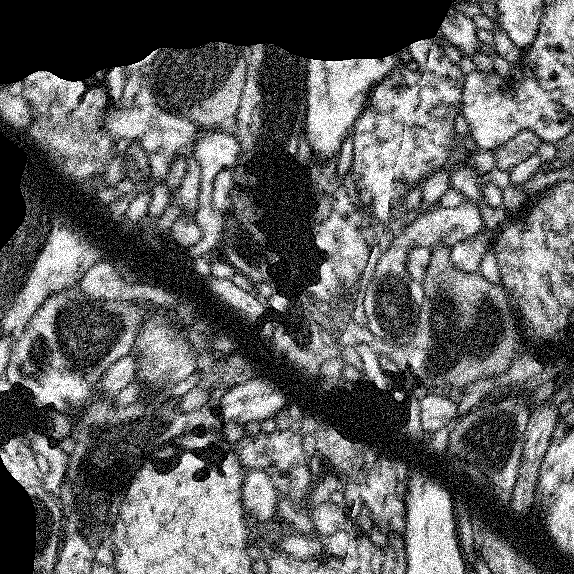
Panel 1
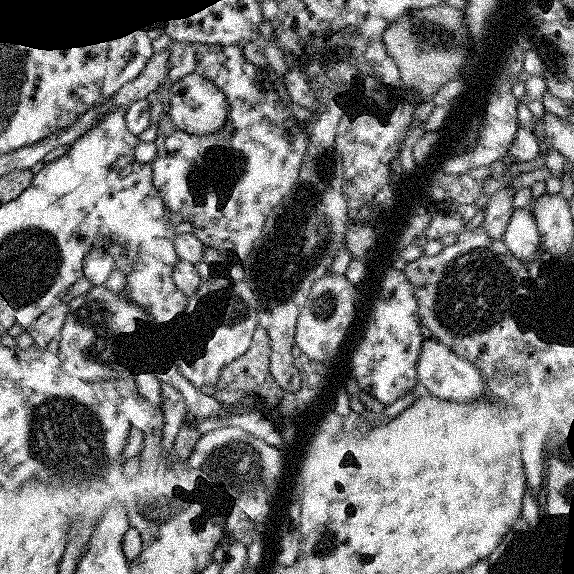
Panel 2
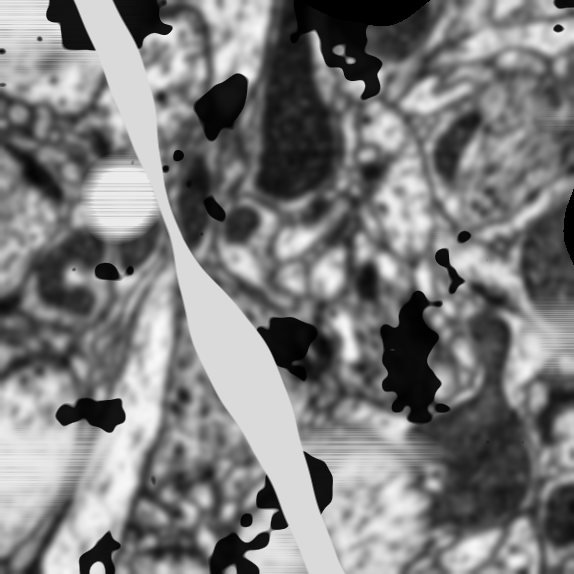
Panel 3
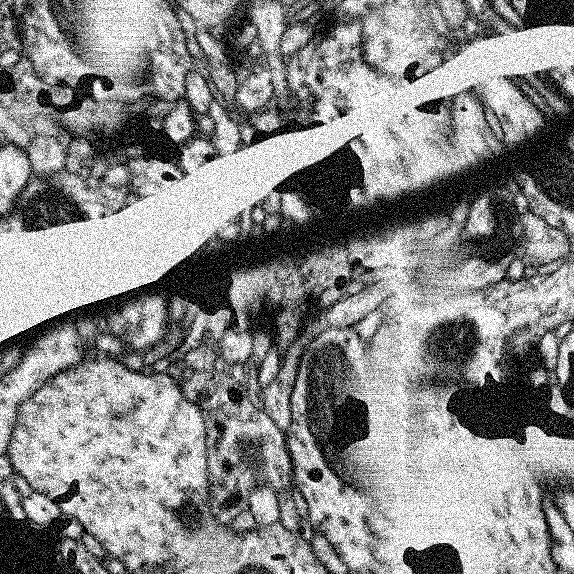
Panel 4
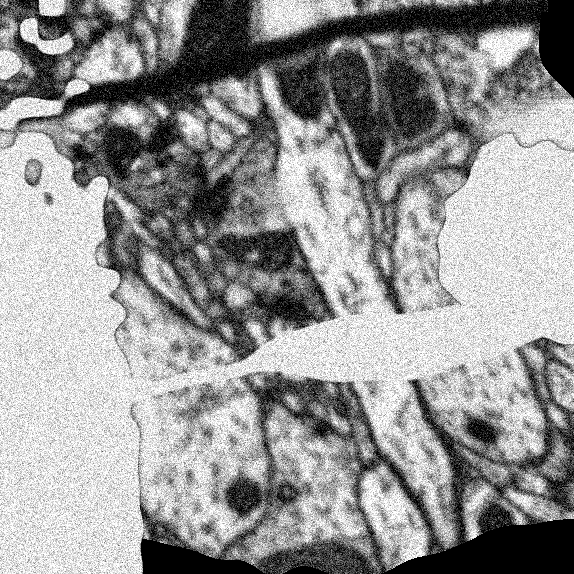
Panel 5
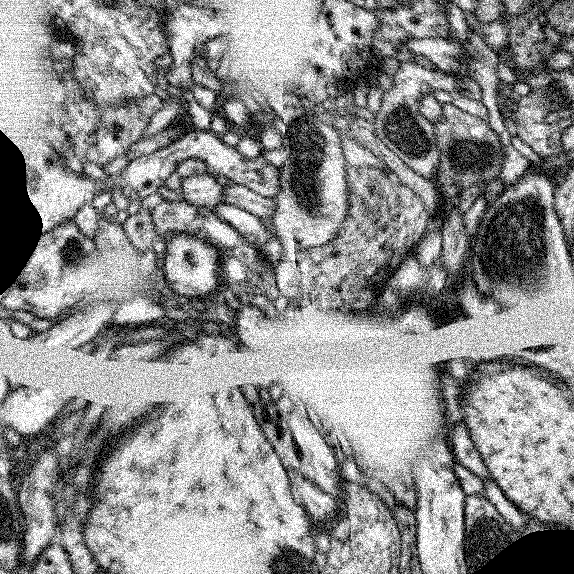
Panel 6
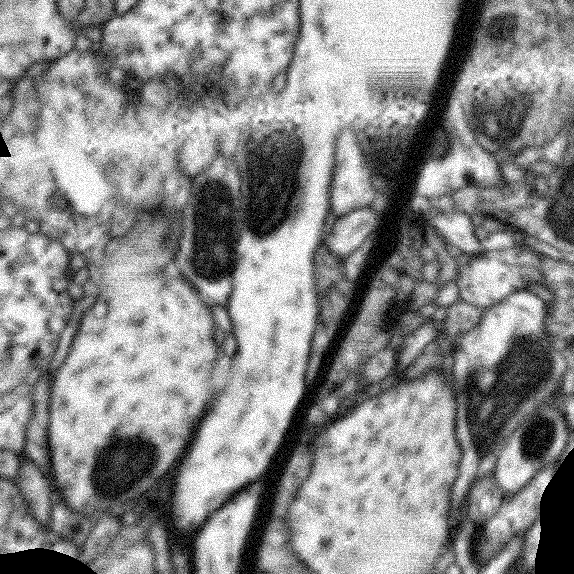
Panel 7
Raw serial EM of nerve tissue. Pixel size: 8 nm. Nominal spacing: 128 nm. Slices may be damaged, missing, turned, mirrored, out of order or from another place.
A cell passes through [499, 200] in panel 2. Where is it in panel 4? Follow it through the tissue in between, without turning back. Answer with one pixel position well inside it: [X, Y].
[46, 156]

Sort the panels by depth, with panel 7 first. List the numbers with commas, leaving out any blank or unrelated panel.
7, 5, 3, 1, 6, 4, 2

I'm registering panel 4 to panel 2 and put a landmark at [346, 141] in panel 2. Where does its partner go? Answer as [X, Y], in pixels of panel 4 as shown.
[273, 83]

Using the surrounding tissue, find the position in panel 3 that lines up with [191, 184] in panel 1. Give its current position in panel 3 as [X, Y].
[360, 116]

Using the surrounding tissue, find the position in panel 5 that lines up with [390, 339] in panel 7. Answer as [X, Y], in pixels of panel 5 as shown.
[152, 234]

